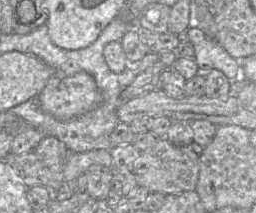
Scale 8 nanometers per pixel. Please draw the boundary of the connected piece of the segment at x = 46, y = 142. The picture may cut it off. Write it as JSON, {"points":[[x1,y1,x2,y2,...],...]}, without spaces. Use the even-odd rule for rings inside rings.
{"points":[[44,135,35,149,36,157,59,182,78,179,94,164,106,166,116,173,110,150,92,150,85,153,69,151,64,142,52,135]]}

